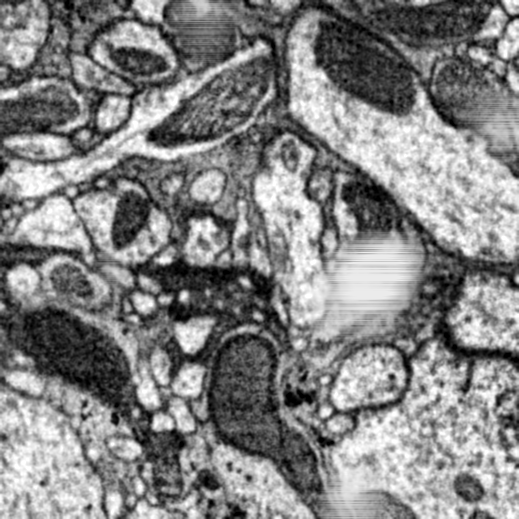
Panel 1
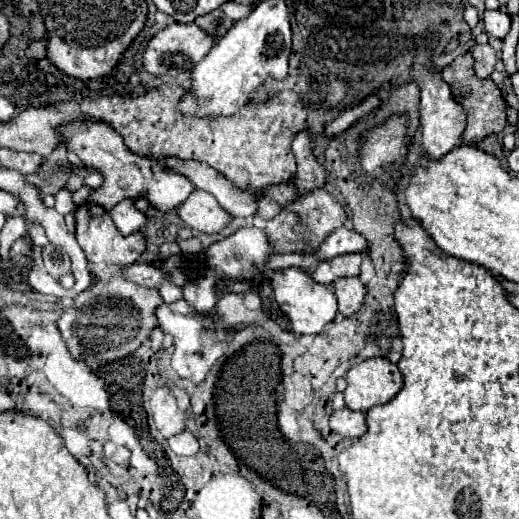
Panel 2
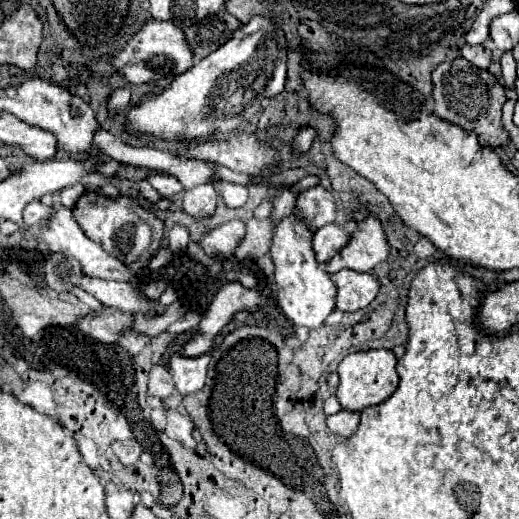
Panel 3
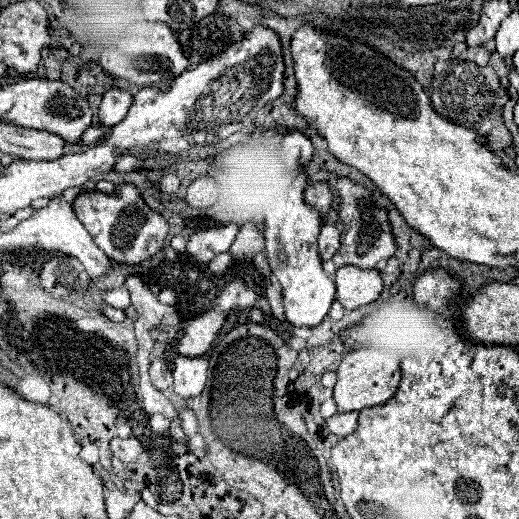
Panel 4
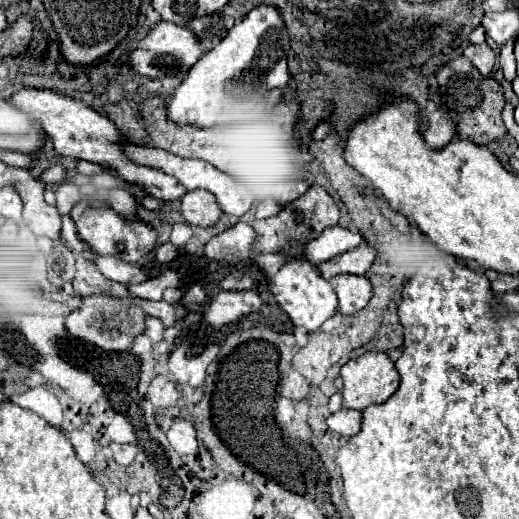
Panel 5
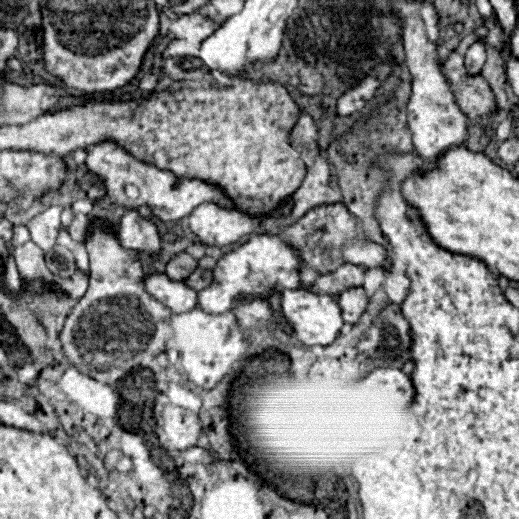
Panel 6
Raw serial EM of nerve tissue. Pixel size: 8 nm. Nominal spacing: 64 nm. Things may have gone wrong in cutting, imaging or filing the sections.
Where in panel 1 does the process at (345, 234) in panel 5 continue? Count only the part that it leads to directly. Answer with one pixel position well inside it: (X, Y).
(330, 238)

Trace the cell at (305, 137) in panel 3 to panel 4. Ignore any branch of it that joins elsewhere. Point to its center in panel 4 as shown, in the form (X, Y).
(292, 226)

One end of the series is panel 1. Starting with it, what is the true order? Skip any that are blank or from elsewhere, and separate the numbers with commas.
1, 4, 3, 5, 2, 6

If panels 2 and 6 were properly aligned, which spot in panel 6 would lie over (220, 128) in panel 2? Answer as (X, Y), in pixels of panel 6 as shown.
(228, 135)

